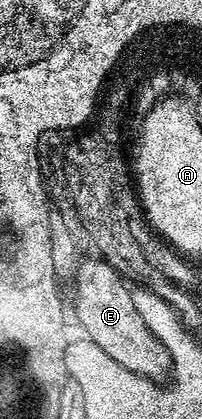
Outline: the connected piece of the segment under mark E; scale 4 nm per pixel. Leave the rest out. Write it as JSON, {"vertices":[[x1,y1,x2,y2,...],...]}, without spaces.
{"vertices":[[97,259,97,264,81,263,75,269,76,289,72,292,70,308,76,311,76,320,87,339,94,341,98,347,118,366,126,366,139,376,148,380,163,381,171,373,172,359,162,346,162,342,142,322,138,310,134,310,132,288,119,273,111,268,104,259]]}

